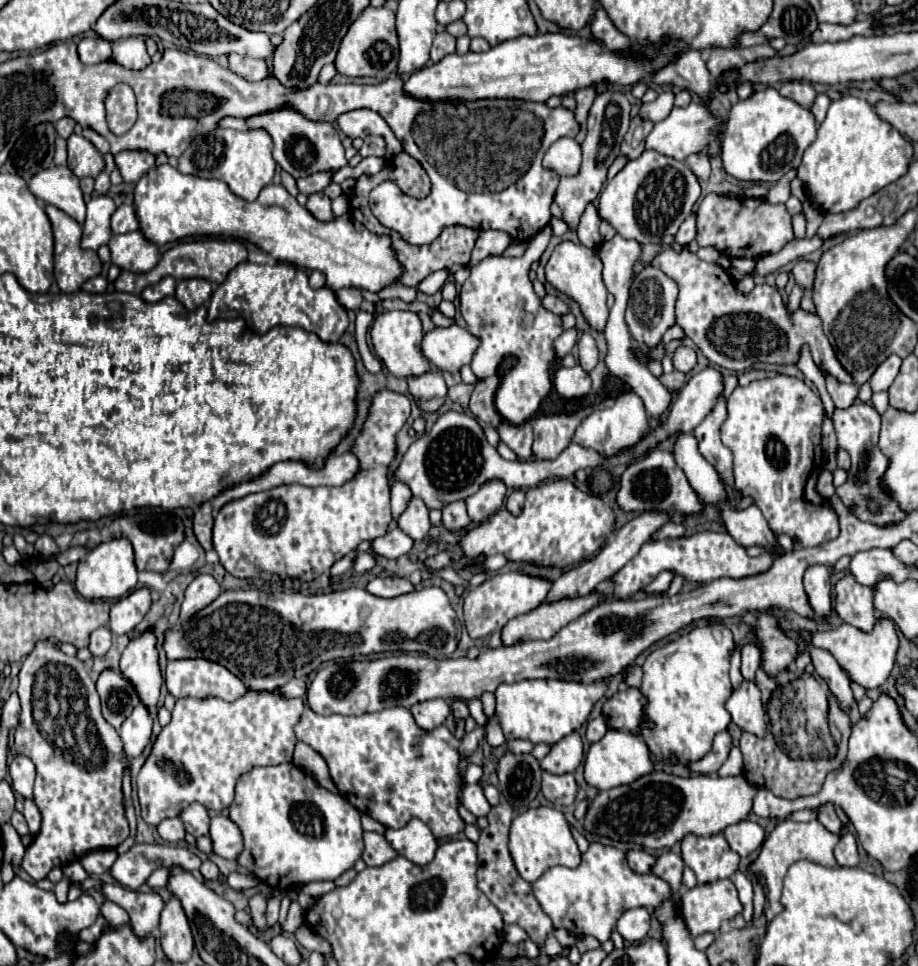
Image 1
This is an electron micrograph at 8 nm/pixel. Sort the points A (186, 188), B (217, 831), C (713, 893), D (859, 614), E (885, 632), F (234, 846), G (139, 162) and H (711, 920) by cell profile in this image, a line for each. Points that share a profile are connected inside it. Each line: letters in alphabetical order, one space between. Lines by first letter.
A
B F
C H
D
E
G

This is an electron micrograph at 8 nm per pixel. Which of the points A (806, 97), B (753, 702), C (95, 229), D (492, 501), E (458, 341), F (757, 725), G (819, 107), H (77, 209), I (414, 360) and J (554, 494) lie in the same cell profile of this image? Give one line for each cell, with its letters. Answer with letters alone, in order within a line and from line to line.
A
B F
C
D
E
G
H
I
J

